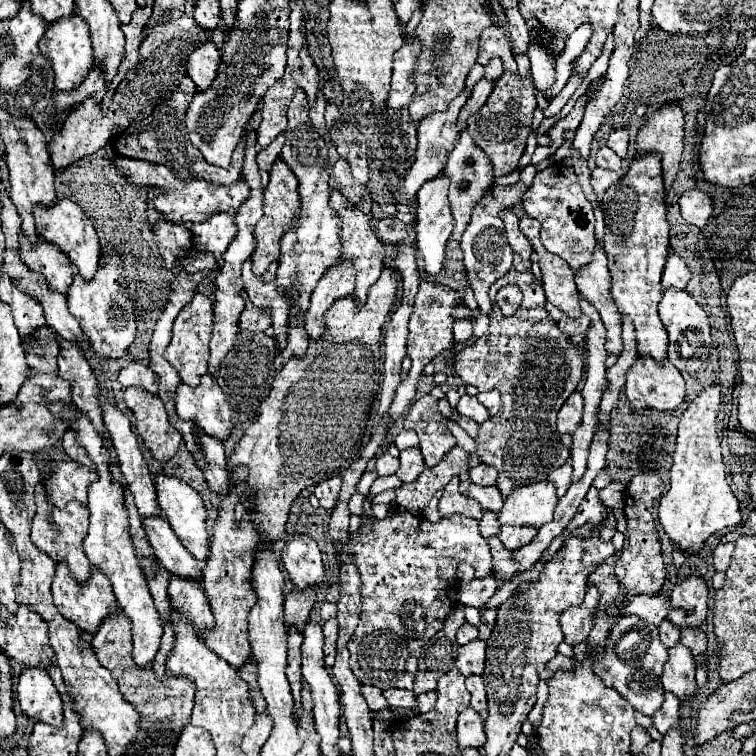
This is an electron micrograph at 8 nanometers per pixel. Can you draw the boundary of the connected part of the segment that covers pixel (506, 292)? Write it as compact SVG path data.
M505 285L505 287L501 287L499 293L497 293L497 305L501 307L501 313L503 313L505 317L513 315L513 313L519 309L521 299L523 299L523 293L519 291L517 285Z

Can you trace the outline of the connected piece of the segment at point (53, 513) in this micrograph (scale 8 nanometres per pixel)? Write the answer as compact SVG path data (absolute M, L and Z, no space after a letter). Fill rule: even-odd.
M41 483L35 489L35 501L37 501L37 515L33 519L31 541L39 547L39 551L47 553L55 563L67 563L67 567L69 567L75 581L87 583L87 579L91 577L91 565L87 563L87 557L85 557L85 551L83 551L83 539L85 539L87 527L89 527L89 509L79 505L79 503L69 503L67 511L55 509L53 505L47 503L45 489L43 489ZM49 521L53 521L59 527L59 531L51 529Z

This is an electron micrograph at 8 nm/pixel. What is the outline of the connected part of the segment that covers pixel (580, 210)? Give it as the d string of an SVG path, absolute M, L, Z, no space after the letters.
M549 165L547 169L539 171L533 179L533 185L525 191L521 205L529 217L535 217L541 223L541 243L547 251L565 259L569 267L575 271L587 267L593 261L595 251L593 207L585 199L573 169L563 165Z

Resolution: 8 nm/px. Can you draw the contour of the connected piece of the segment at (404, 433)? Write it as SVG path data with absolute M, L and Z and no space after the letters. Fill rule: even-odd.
M401 429L399 433L397 433L397 437L395 437L395 447L399 449L399 451L403 451L403 449L407 449L407 447L419 447L419 437L413 433L413 431L407 431L407 429Z

